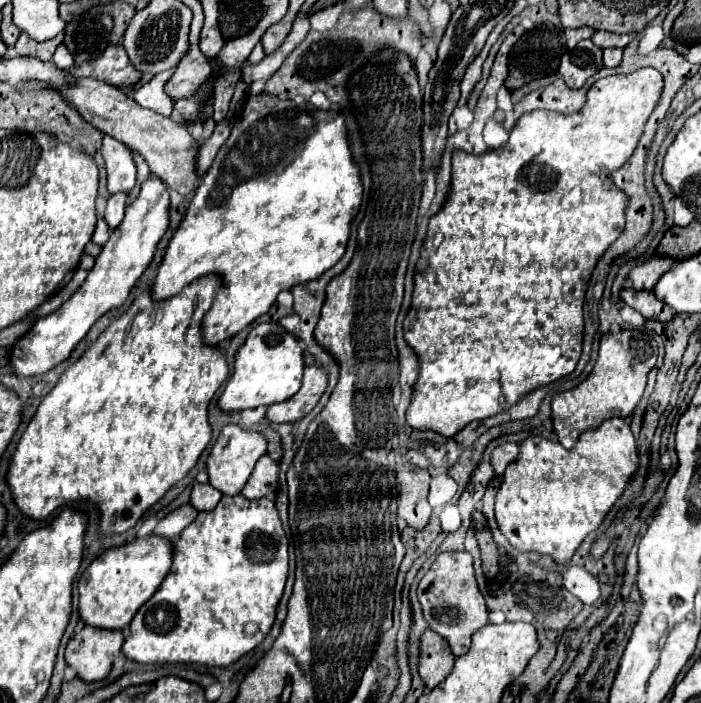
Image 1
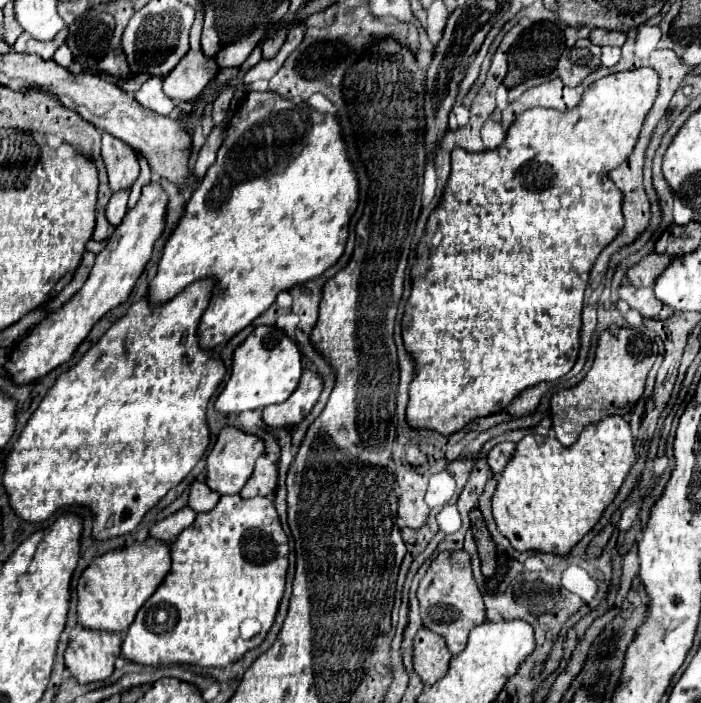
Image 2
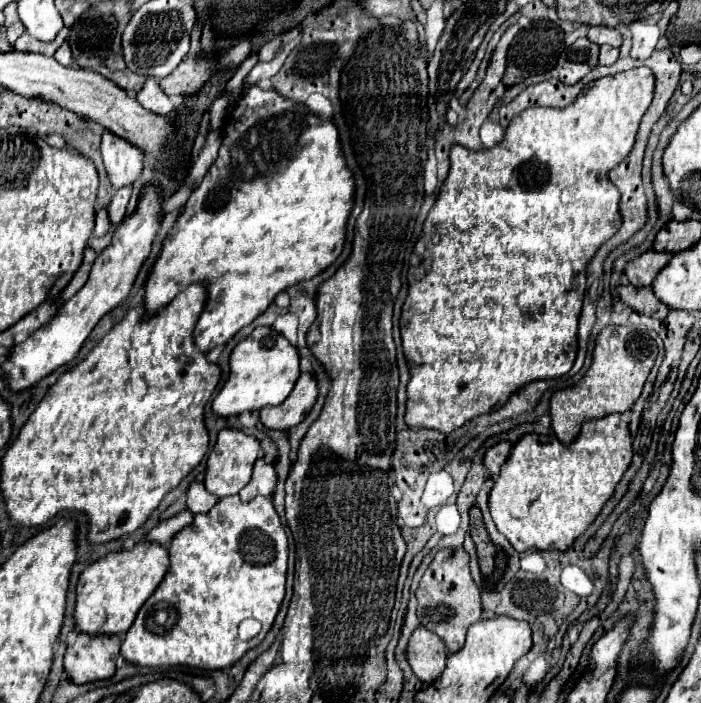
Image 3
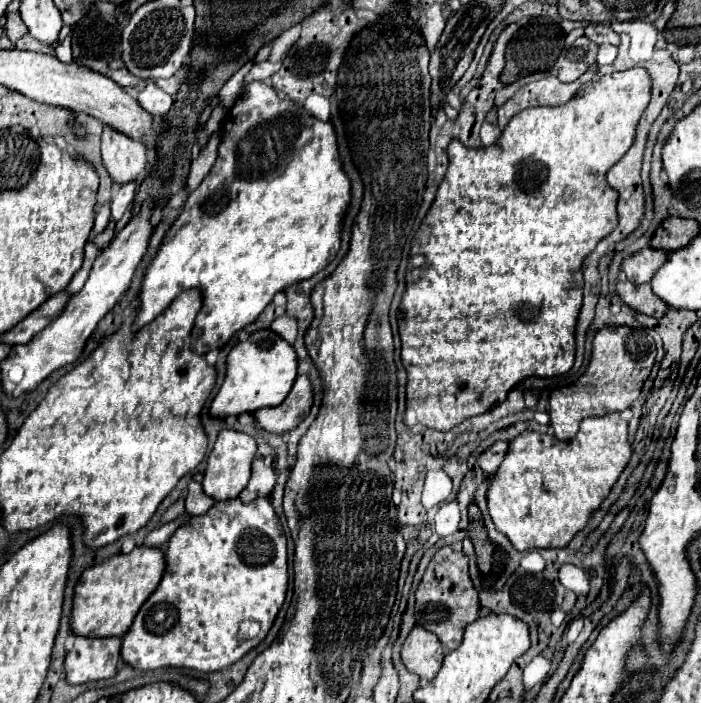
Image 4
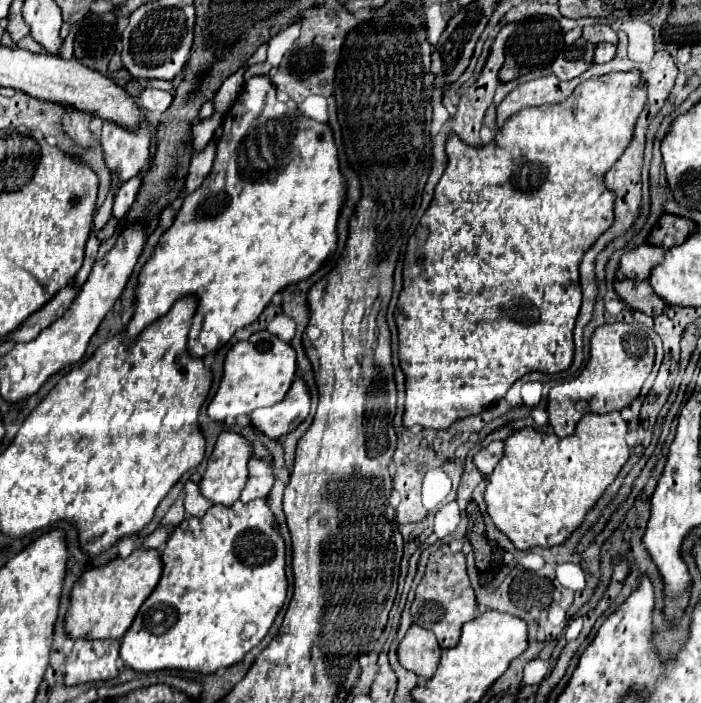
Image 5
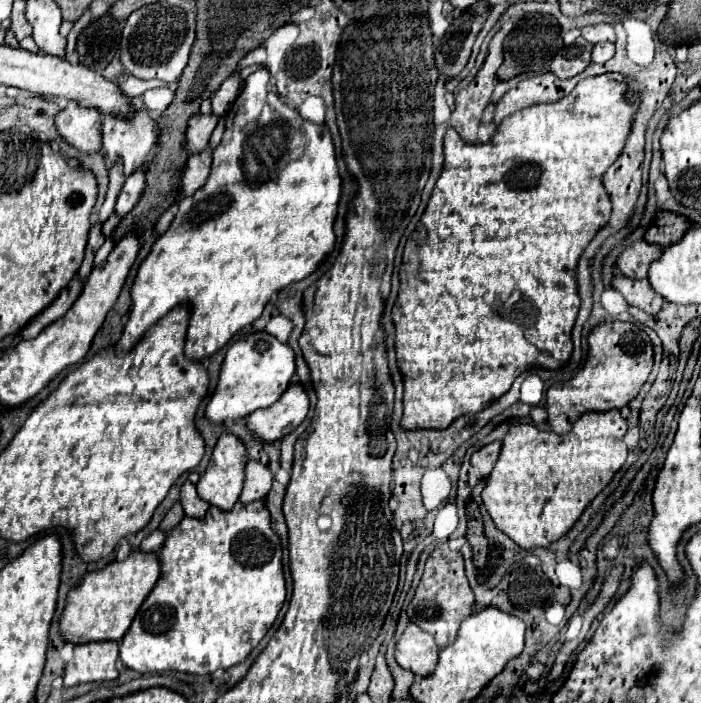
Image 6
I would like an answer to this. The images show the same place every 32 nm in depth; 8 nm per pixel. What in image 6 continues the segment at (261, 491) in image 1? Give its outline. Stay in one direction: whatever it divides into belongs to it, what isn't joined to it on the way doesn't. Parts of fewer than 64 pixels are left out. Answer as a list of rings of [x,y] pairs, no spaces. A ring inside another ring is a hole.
[[[248,460],[244,468],[244,488],[242,488],[242,500],[264,500],[264,496],[270,492],[272,486],[272,472],[270,468],[260,460]]]

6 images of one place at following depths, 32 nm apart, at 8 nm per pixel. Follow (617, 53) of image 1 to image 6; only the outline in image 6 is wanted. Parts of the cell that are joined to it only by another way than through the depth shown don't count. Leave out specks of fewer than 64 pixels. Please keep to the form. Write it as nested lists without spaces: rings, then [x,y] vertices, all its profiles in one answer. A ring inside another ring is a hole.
[[[598,42],[592,50],[592,62],[606,62],[614,56],[614,44],[612,42]]]

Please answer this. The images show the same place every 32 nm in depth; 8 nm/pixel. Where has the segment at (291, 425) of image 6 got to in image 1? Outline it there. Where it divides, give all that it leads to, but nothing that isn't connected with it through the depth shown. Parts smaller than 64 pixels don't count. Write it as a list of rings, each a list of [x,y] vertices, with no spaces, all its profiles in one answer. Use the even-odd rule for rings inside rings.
[[[308,366],[304,370],[304,384],[300,392],[292,396],[292,400],[284,400],[284,404],[272,404],[266,408],[266,420],[270,424],[284,424],[284,422],[298,422],[302,420],[320,400],[322,392],[326,390],[328,374],[320,366]]]

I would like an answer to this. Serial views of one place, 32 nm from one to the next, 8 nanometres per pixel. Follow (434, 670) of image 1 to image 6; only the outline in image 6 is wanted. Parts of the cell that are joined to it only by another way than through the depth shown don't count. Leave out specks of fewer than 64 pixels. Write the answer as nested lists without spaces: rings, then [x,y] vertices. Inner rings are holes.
[[[410,622],[396,644],[394,658],[402,668],[414,672],[420,678],[428,676],[428,672],[436,668],[438,650],[440,648],[432,640],[432,636],[428,636],[422,628]]]

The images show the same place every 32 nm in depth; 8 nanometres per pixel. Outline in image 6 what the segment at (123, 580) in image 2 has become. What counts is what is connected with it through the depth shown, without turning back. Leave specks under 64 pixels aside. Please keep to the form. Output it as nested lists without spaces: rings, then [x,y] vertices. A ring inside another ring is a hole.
[[[132,552],[122,562],[112,562],[98,572],[86,574],[68,594],[64,612],[60,614],[60,636],[70,644],[86,642],[120,642],[126,628],[134,620],[144,598],[154,588],[160,574],[158,556],[154,552]]]

